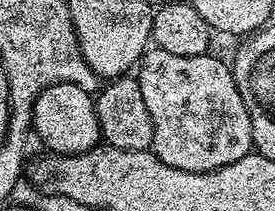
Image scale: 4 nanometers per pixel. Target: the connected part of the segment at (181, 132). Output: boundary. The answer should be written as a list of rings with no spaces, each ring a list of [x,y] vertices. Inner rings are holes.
[[[150,47],[137,66],[140,95],[144,95],[148,115],[152,115],[152,152],[168,167],[207,173],[244,159],[254,149],[252,119],[248,119],[244,99],[236,87],[234,70],[214,56],[171,55]]]

